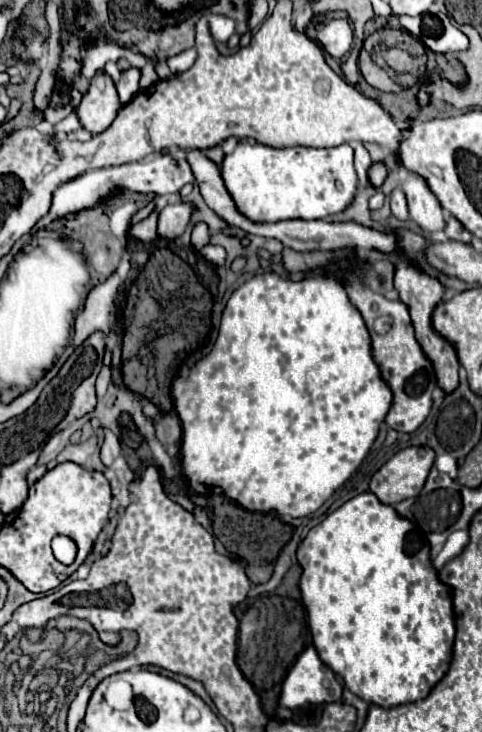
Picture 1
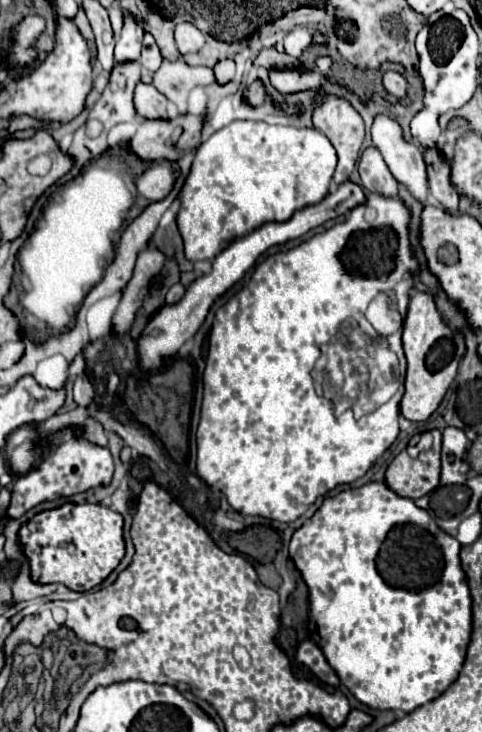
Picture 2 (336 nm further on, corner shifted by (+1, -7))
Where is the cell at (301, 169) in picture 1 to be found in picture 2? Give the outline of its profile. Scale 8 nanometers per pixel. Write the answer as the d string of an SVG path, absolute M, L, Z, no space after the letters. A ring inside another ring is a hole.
M233 121L213 133L195 153L183 185L177 225L189 261L213 259L231 241L263 223L283 223L295 211L315 205L329 193L337 151L317 129L295 129L257 121Z

